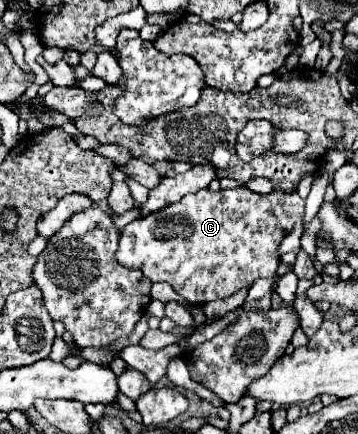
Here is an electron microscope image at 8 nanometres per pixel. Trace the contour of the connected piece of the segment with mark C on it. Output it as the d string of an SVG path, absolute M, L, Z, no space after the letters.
M208 188L200 190L200 192L194 192L190 196L184 196L180 202L176 204L170 204L150 216L144 216L144 218L138 218L134 222L130 222L122 232L120 232L120 246L118 246L118 252L116 252L116 260L126 266L126 268L136 268L140 270L146 278L150 278L152 282L168 282L174 292L178 292L186 304L192 304L192 306L200 306L200 304L206 304L206 302L212 302L212 300L218 300L218 298L228 298L232 296L236 290L240 290L242 286L248 286L252 284L254 280L258 278L270 278L276 274L276 268L280 266L280 260L278 260L278 244L282 242L282 238L292 230L292 226L302 218L304 214L304 200L296 194L296 192L280 192L280 190L274 190L270 194L256 194L248 188L236 188L236 190L218 190L218 192L212 192Z

